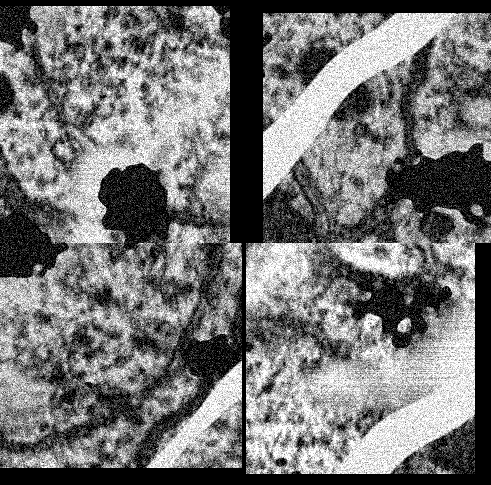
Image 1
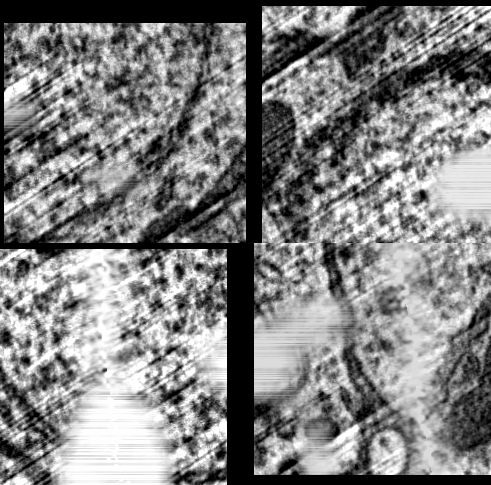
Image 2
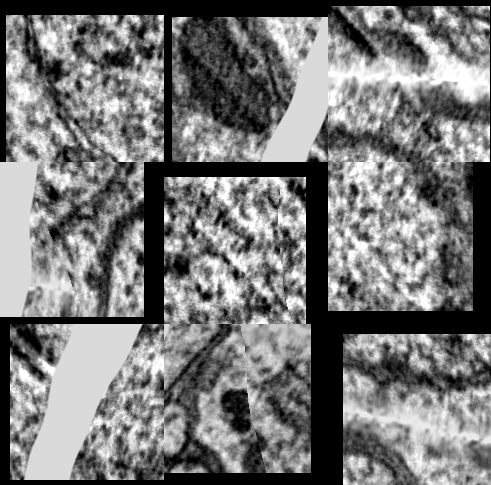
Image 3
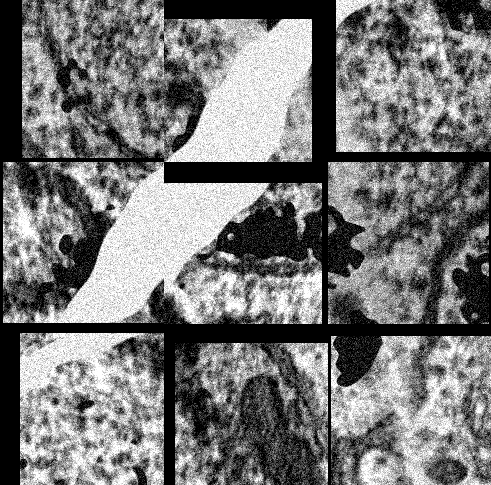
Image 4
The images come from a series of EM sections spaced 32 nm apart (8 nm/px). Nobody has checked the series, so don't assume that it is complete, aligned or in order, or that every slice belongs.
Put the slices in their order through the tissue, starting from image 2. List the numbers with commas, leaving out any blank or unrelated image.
2, 4, 3, 1

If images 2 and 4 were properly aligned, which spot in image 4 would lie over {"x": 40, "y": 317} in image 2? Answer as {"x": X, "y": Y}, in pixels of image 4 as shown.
{"x": 463, "y": 78}

